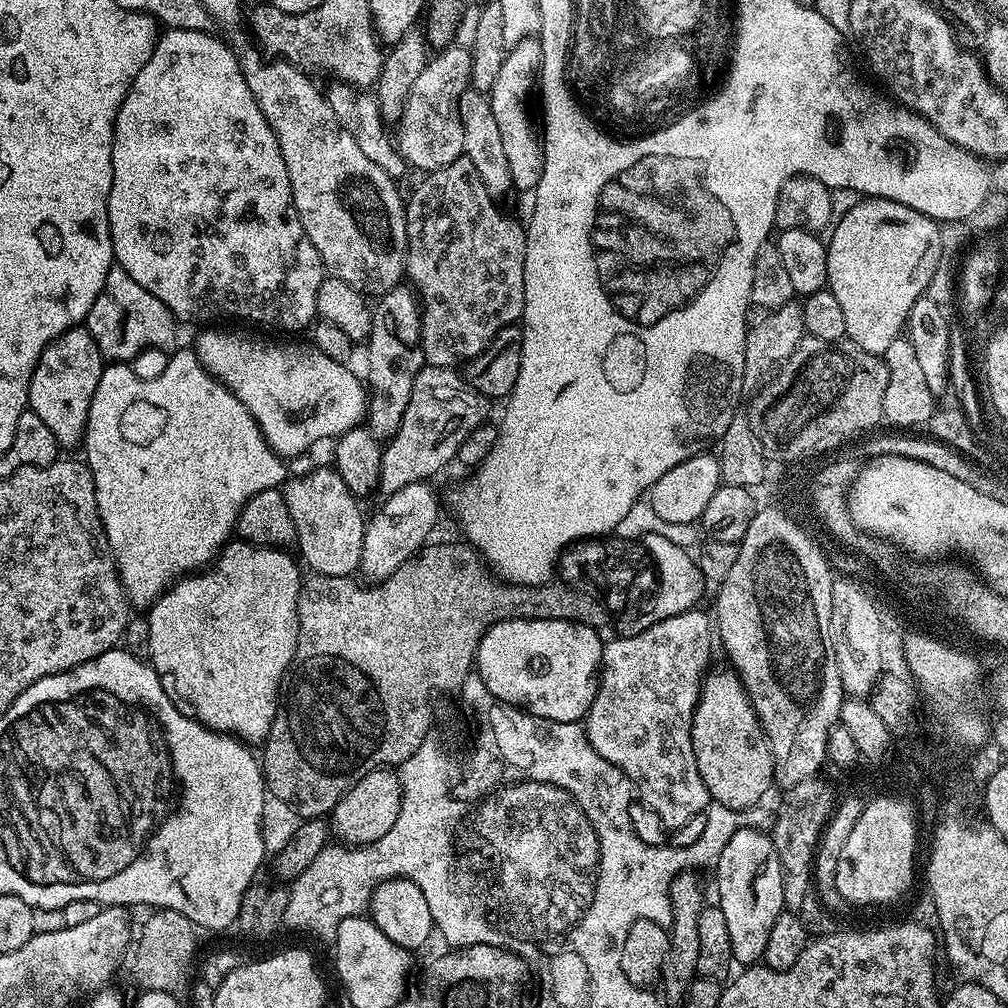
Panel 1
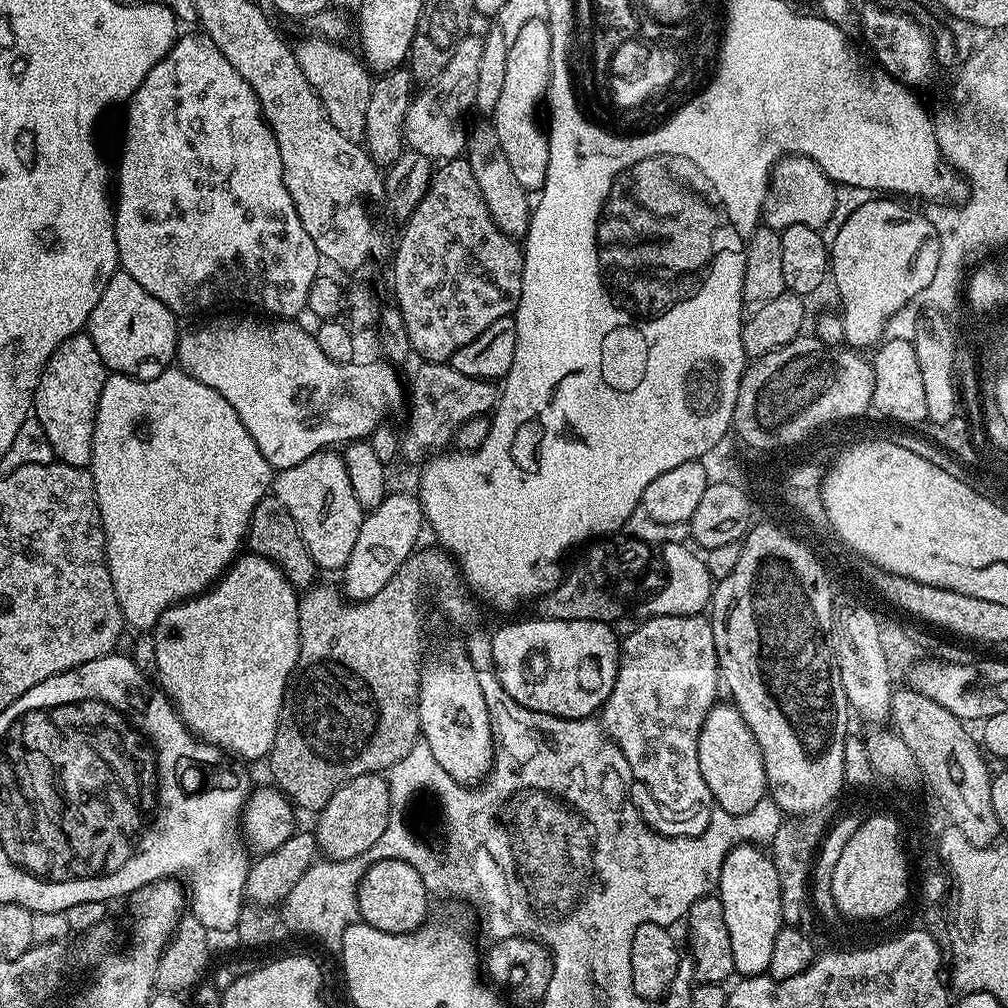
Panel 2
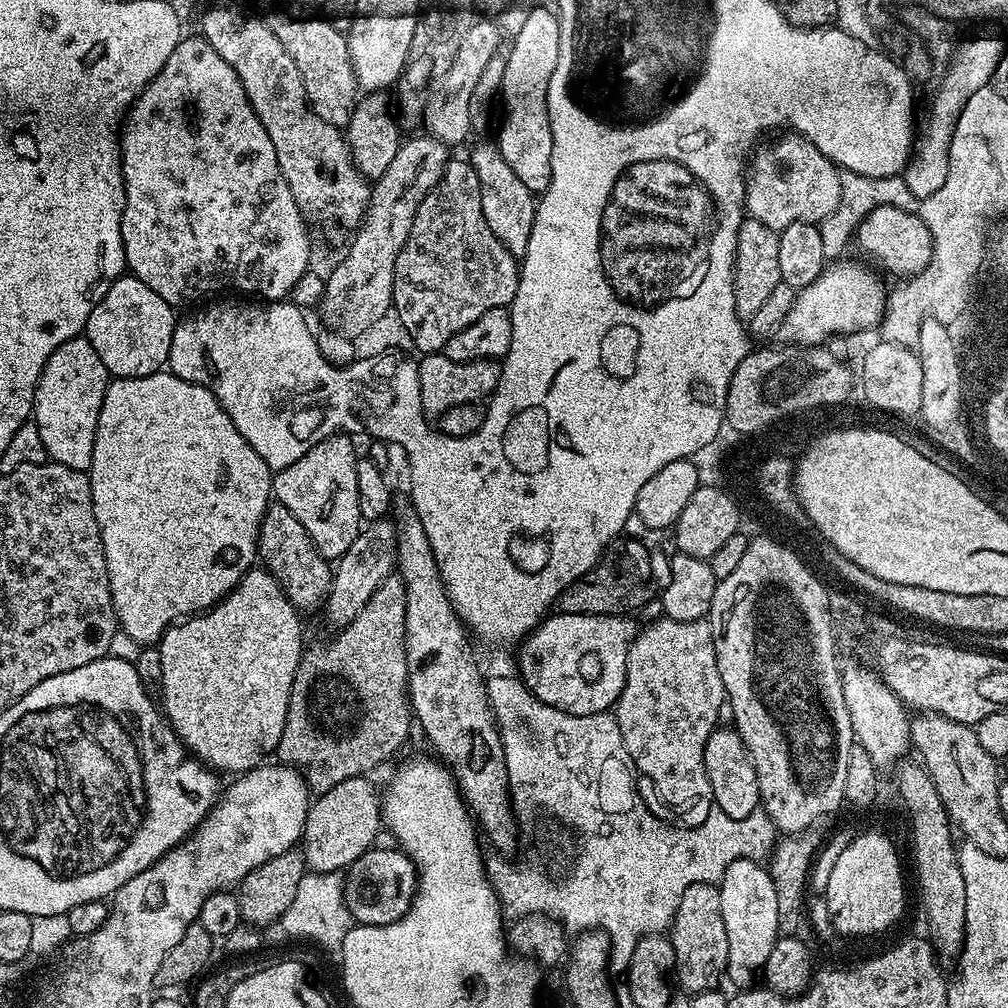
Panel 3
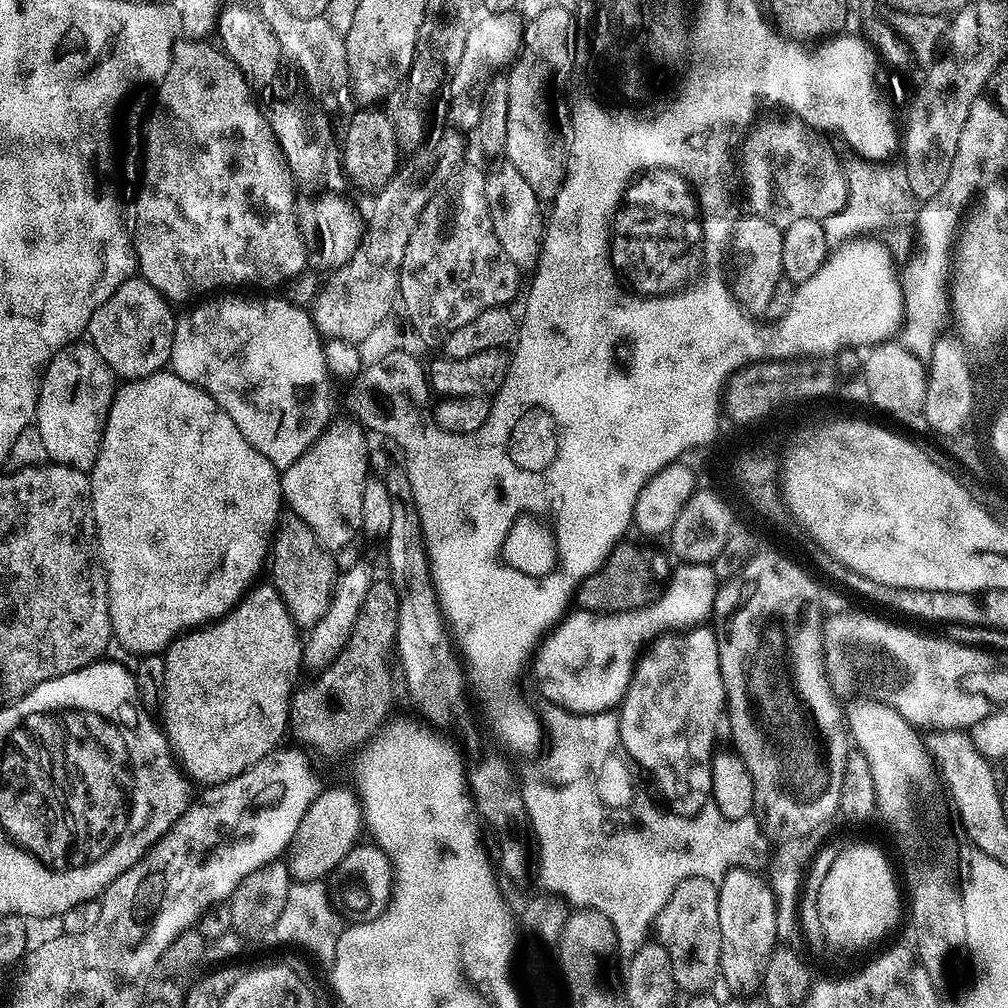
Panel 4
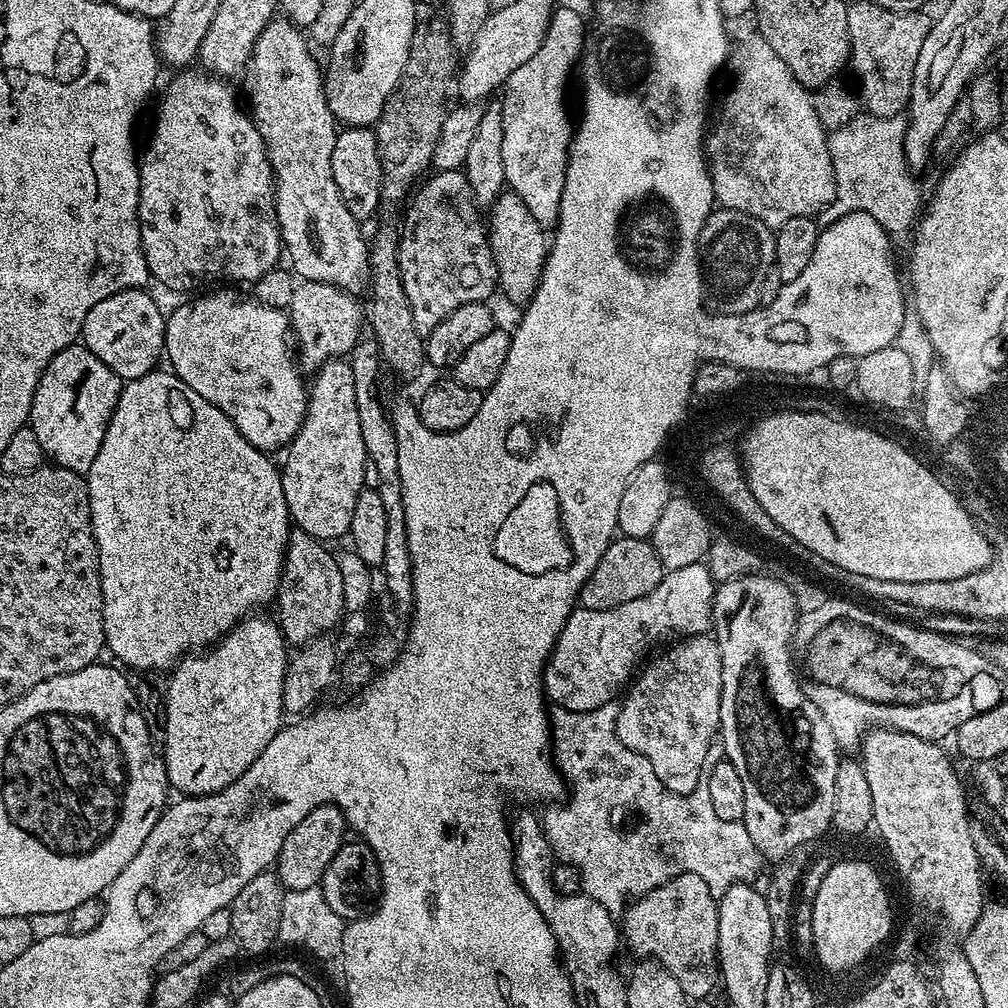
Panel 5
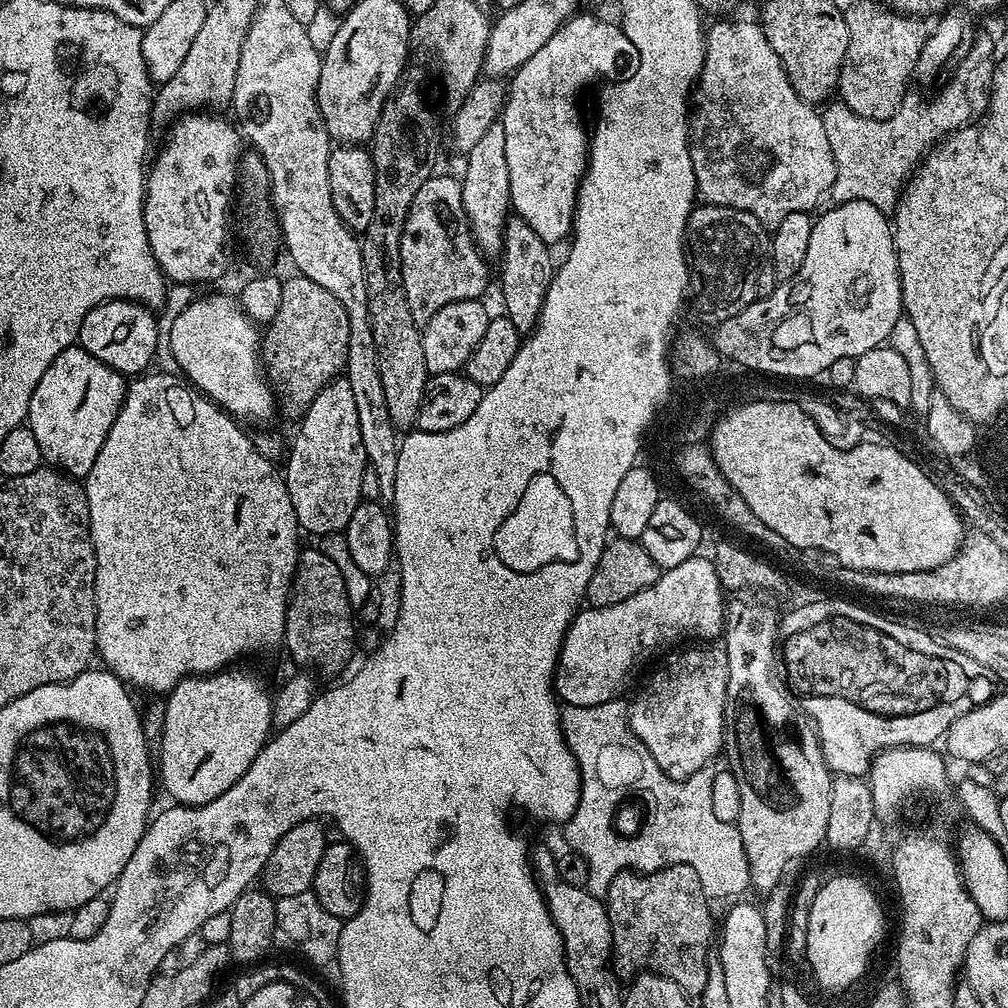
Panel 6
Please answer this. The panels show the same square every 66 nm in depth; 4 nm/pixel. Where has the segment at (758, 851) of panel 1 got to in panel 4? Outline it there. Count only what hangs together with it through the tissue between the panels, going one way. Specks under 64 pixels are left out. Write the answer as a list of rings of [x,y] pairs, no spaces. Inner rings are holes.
[[[732,868],[719,881],[718,922],[722,930],[720,974],[740,994],[756,994],[764,983],[764,971],[777,947],[774,894],[763,875],[746,868]]]

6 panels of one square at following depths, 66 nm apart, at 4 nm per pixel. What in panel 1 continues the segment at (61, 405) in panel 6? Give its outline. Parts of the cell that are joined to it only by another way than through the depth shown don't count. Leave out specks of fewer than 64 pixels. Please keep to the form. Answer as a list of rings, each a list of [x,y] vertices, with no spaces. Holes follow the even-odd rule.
[[[84,326],[66,330],[40,355],[30,378],[28,408],[46,422],[61,449],[68,450],[75,444],[77,447],[83,441],[90,402],[94,398],[94,390],[98,390],[98,378],[102,378],[105,367],[103,354]]]

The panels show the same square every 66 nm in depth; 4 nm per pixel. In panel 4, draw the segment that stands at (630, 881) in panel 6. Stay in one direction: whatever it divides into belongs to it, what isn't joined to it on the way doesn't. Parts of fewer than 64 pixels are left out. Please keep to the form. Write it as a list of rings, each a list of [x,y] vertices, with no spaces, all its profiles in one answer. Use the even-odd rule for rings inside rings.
[[[691,876],[670,894],[670,898],[654,921],[655,939],[670,954],[672,976],[677,989],[684,994],[695,994],[715,989],[721,979],[720,955],[722,954],[722,930],[718,922],[720,893],[717,885],[701,876]]]

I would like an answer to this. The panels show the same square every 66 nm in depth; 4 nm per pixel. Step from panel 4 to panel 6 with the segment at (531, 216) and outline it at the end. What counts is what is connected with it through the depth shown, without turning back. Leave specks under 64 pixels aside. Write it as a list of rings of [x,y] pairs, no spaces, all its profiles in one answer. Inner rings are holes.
[[[509,215],[506,226],[504,227],[504,250],[498,257],[500,263],[500,296],[504,299],[503,315],[510,318],[510,322],[514,322],[514,326],[522,334],[531,333],[536,327],[536,319],[540,316],[542,310],[542,302],[546,298],[546,290],[552,281],[554,271],[554,263],[552,264],[552,256],[549,245],[542,242],[542,238],[538,238],[538,234],[534,234],[534,230],[530,230],[530,226],[526,226],[524,219],[518,215]]]

